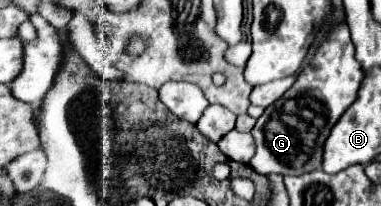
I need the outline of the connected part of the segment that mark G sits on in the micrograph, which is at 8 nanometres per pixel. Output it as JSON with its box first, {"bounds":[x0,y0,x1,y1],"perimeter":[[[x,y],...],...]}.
{"bounds":[251,23,363,175],"perimeter":[[[345,23],[331,29],[327,41],[321,45],[317,55],[297,75],[295,85],[265,113],[253,127],[257,153],[251,159],[251,167],[261,175],[305,175],[321,169],[323,145],[333,125],[339,121],[343,111],[355,101],[359,83],[363,79],[361,65],[355,61],[355,49]]]}

